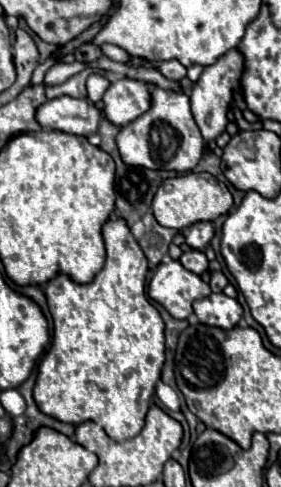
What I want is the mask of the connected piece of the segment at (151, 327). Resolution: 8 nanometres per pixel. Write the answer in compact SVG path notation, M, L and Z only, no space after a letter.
M109 219L103 227L103 237L107 249L105 267L91 283L79 285L69 277L59 275L45 287L47 305L53 317L53 341L39 365L33 399L41 413L69 425L81 425L85 421L99 423L113 441L121 443L135 437L143 429L145 415L153 405L155 385L161 377L161 367L165 361L165 325L159 311L145 295L147 259L125 221Z

